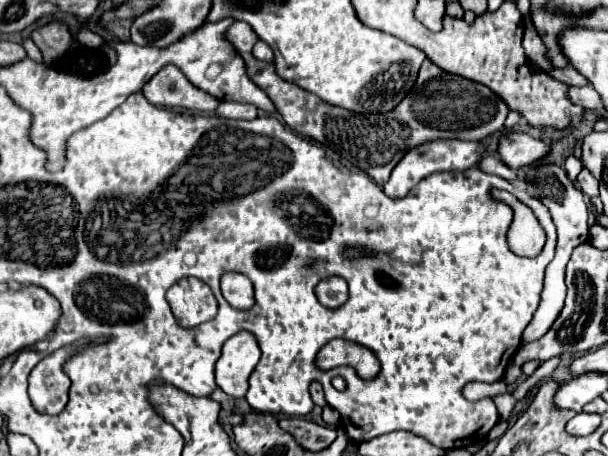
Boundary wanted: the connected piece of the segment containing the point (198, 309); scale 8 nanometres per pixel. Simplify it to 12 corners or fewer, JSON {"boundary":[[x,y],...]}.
{"boundary":[[198,278],[178,280],[166,294],[180,326],[216,316],[218,302]]}

